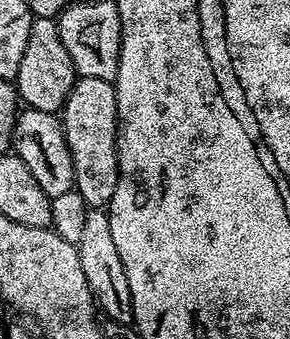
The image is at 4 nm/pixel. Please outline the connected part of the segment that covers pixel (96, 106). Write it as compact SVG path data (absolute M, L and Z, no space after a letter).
M78 77L68 95L66 106L60 111L60 120L68 143L68 151L72 155L74 188L85 199L87 206L109 206L112 195L116 195L116 183L118 182L118 100L114 82Z

